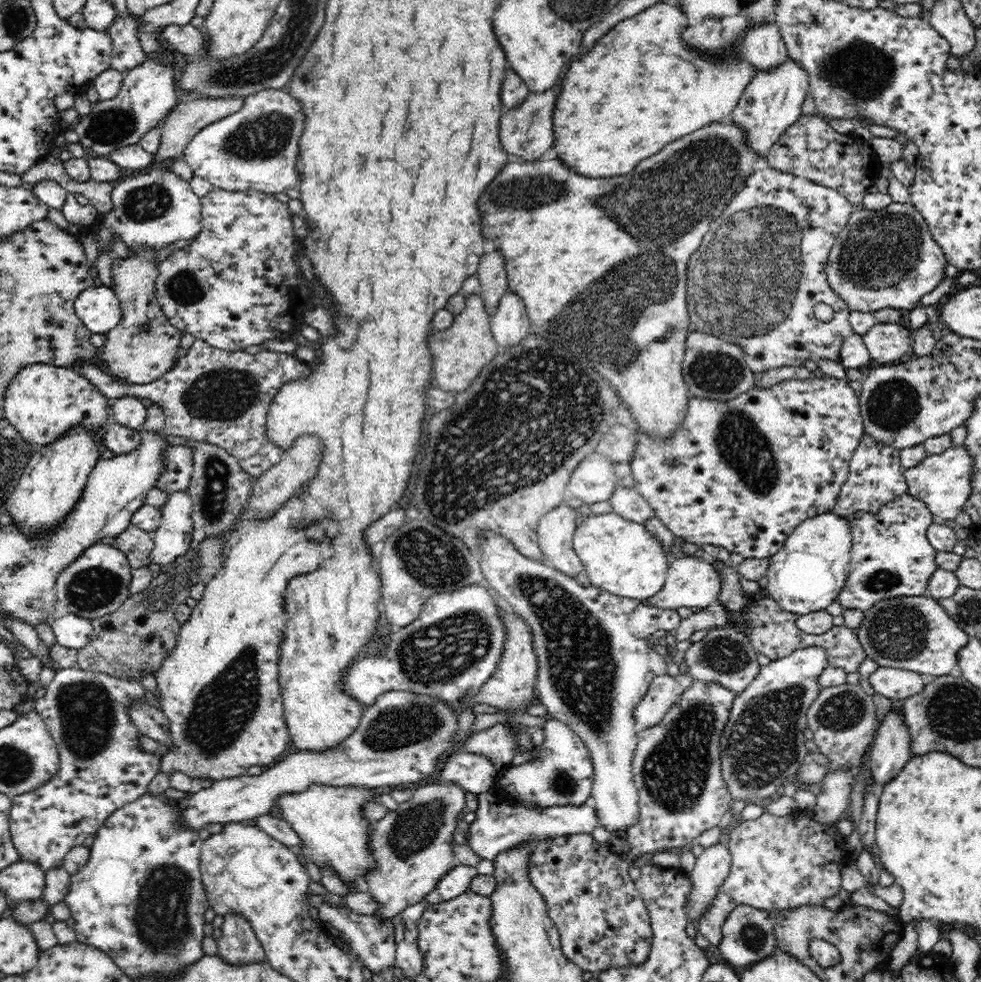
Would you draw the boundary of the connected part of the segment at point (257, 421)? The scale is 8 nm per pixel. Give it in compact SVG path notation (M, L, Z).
M196 339L186 354L174 362L175 371L165 373L165 376L148 384L128 384L117 378L112 378L107 372L98 366L81 366L78 370L79 376L86 378L96 391L102 393L111 400L124 396L135 396L136 398L148 398L154 404L160 405L165 414L165 427L163 432L174 436L188 436L197 441L216 444L234 458L240 461L241 467L251 476L264 474L269 468L280 462L282 453L281 446L272 442L267 437L267 416L269 406L274 397L279 393L282 385L288 382L300 382L308 380L316 364L300 361L296 356L269 351L264 349L257 354L249 354L246 351L225 351L214 348L203 340Z

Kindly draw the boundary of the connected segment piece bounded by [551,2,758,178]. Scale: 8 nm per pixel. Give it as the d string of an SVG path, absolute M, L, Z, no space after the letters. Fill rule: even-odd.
M660 2L616 24L586 56L570 64L570 72L564 78L564 90L556 102L553 118L555 141L551 147L573 173L588 178L628 174L640 160L654 156L672 140L692 134L710 122L722 120L736 108L744 89L758 70L745 56L710 58L688 48L680 40L686 26L688 20L678 4Z

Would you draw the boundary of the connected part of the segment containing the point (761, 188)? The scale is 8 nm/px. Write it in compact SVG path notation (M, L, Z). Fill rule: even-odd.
M772 167L768 169L754 171L745 182L745 185L730 200L728 208L722 212L712 222L712 234L708 232L703 239L700 248L692 254L688 264L687 276L687 310L691 320L692 329L702 331L716 338L725 340L727 343L734 343L742 347L746 364L753 373L766 373L772 368L780 366L803 366L804 360L820 360L820 358L830 358L838 361L840 346L842 342L853 333L852 325L849 321L851 311L848 306L834 293L832 287L828 285L827 275L825 274L826 264L829 253L832 251L836 238L848 224L849 218L853 213L851 202L837 190L828 188L823 184L818 184L807 178L793 175L792 173L780 172ZM824 303L834 309L834 318L830 322L822 322L814 315L814 306Z

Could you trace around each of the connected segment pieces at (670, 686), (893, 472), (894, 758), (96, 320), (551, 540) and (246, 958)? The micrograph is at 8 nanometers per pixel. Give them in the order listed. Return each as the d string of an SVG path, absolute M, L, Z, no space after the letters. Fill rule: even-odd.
M666 673L656 676L650 683L644 698L632 710L636 733L658 726L660 720L664 720L669 708L672 708L672 705L684 691L692 686L692 683L690 673L677 676Z
M864 433L858 448L849 460L848 478L841 486L832 510L844 518L859 511L876 513L883 504L906 493L907 488L904 469L900 464L900 450L888 445L878 445L872 437Z
M892 706L879 722L870 750L869 768L878 790L896 778L912 758L912 734L903 713Z
M104 286L90 287L79 294L75 314L91 334L106 335L121 321L121 307L116 293Z
M565 499L551 512L544 514L537 528L537 541L545 562L572 577L582 572L583 569L583 564L573 547L573 536L577 527L577 519L580 517L577 509L567 504Z
M226 915L223 919L221 934L217 938L217 955L222 958L224 964L249 965L252 963L266 963L267 956L252 927L250 927L250 923L242 915Z

